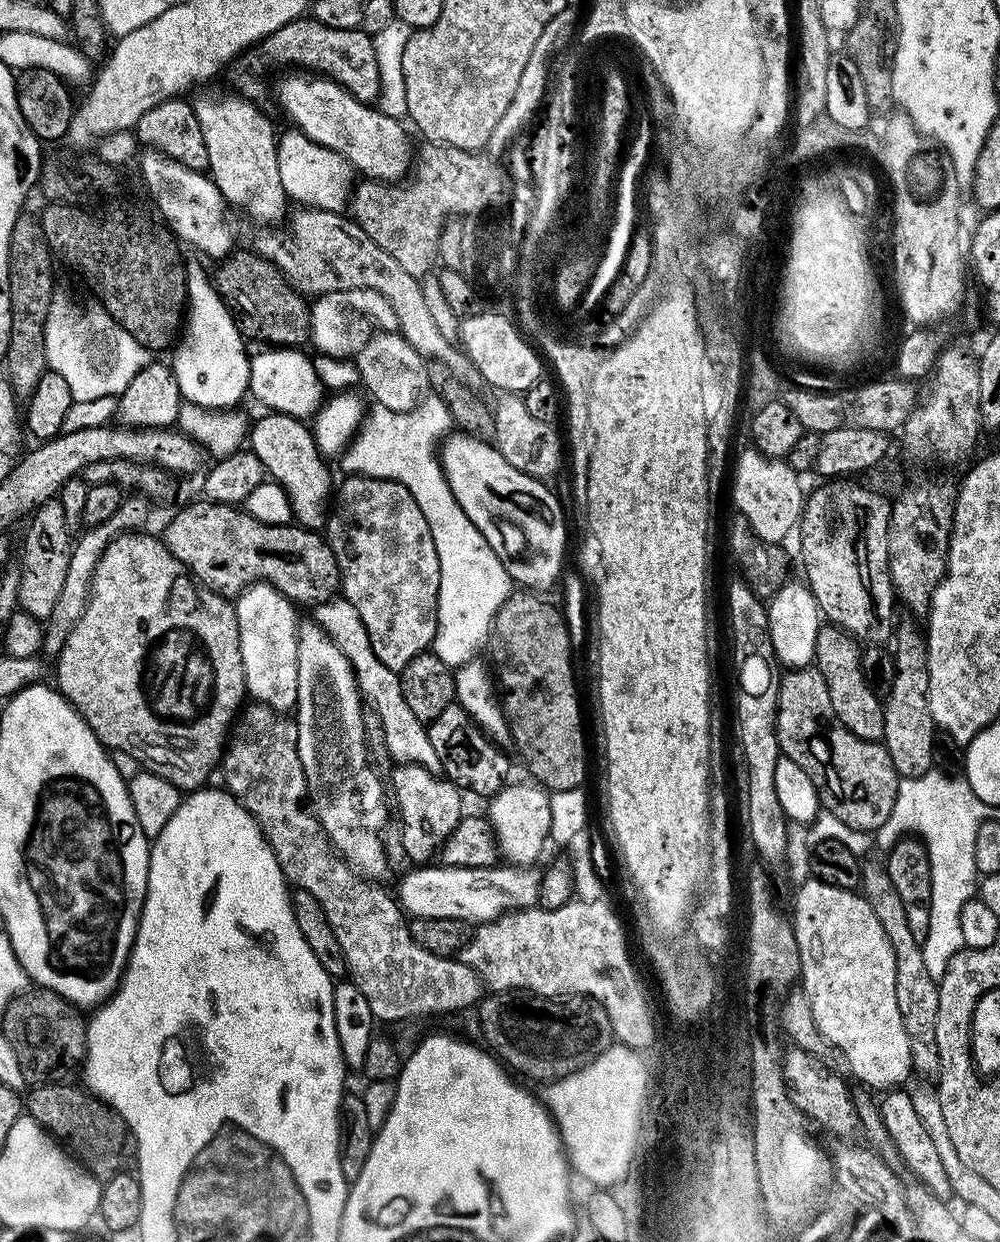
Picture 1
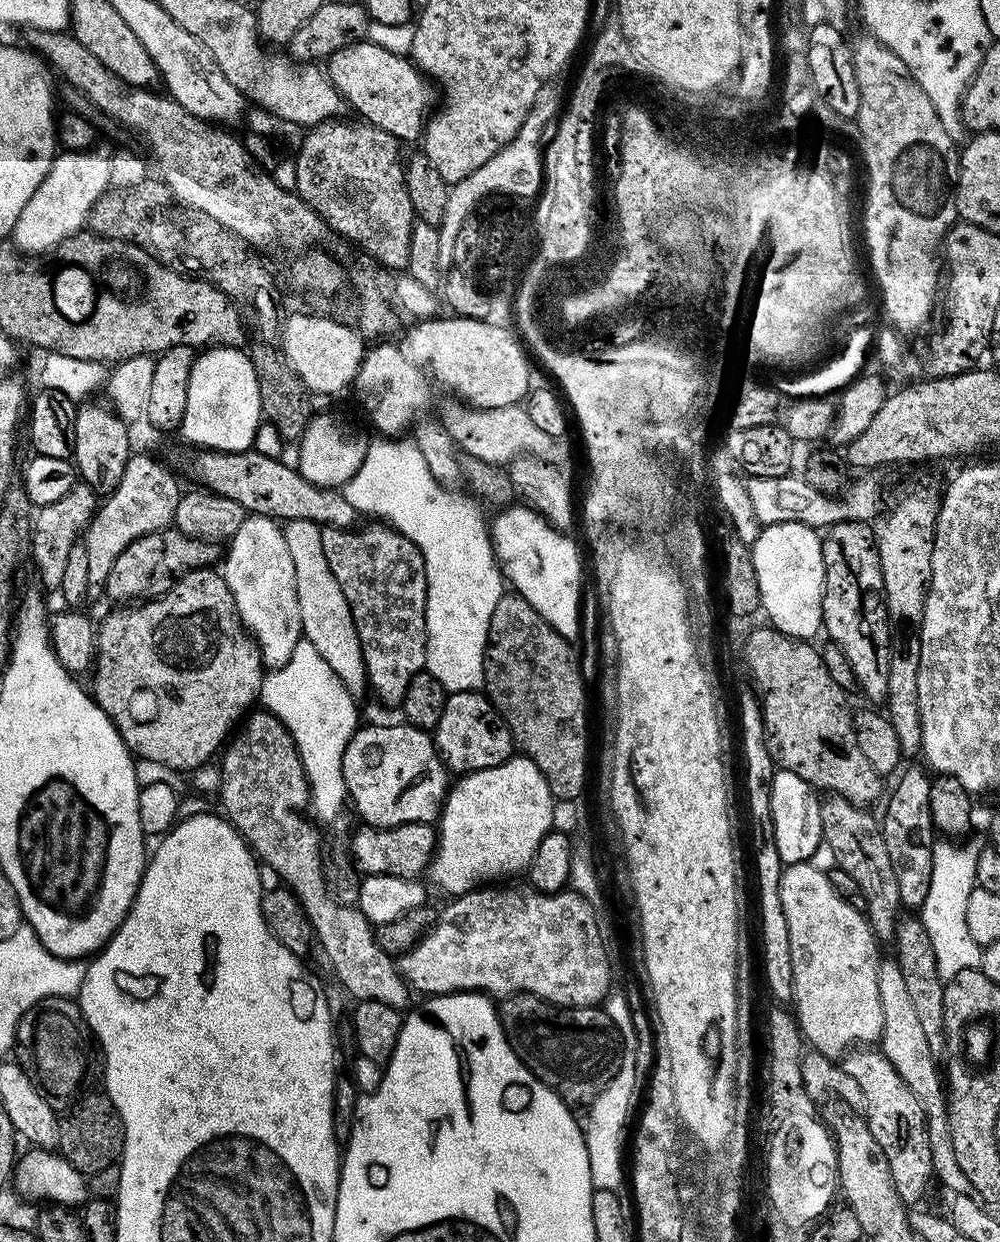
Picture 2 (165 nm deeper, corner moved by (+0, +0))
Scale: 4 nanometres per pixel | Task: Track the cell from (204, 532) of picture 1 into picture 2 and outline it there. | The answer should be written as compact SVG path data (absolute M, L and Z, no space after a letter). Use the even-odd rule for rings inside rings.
M169 526L159 532L151 532L126 546L122 554L118 554L118 562L110 570L110 578L106 585L106 593L112 602L143 602L162 595L176 585L187 572L194 568L206 568L217 563L215 543L207 540L196 540L192 536L182 534Z

